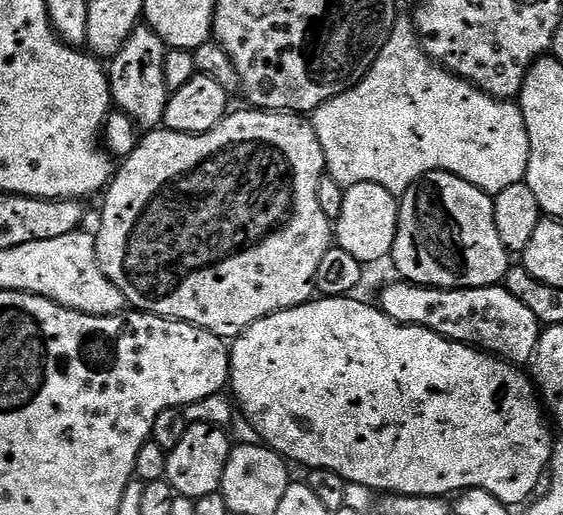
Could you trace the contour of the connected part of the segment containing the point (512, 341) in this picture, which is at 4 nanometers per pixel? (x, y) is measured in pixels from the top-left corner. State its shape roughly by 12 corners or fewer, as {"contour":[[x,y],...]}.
{"contour":[[396,280],[379,308],[518,367],[543,326],[501,285]]}

